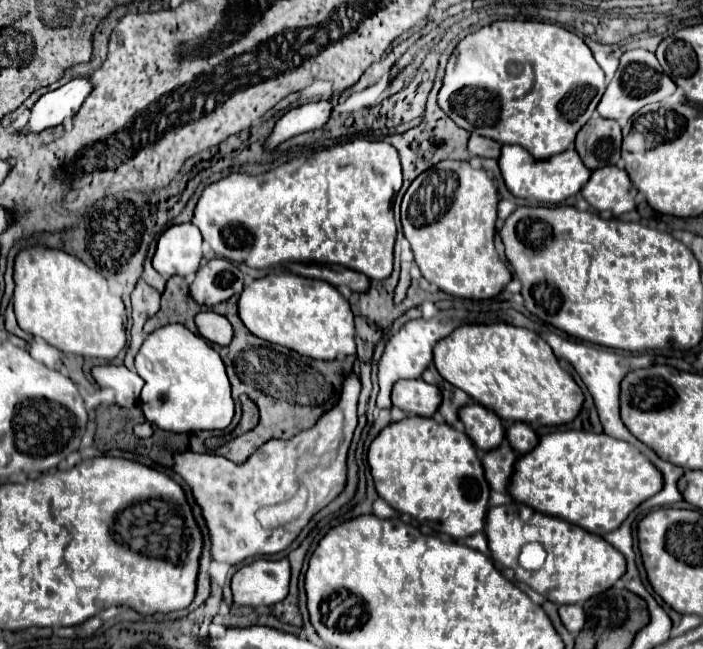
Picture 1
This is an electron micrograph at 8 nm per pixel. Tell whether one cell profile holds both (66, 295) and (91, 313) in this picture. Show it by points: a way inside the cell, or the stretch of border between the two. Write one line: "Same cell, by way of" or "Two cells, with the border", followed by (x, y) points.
Same cell, by way of (76, 305)

